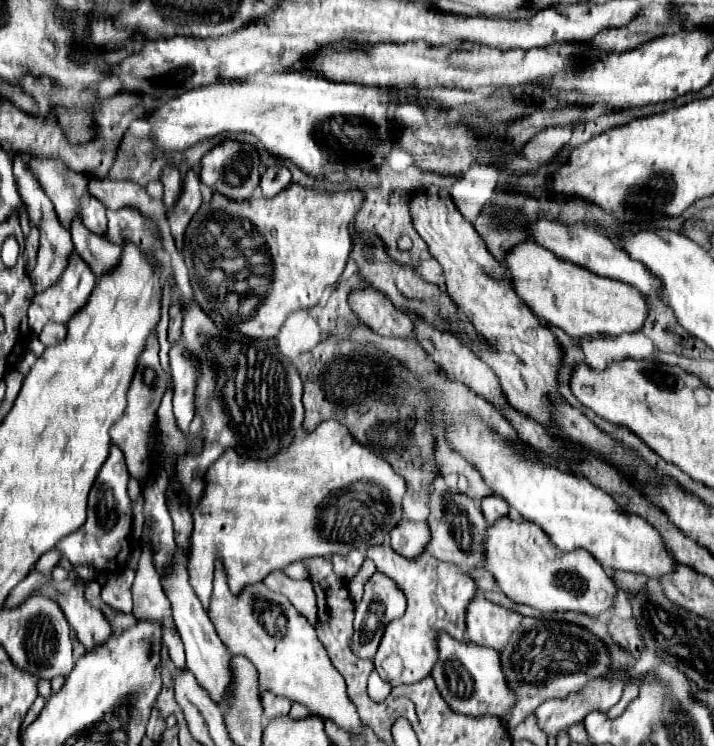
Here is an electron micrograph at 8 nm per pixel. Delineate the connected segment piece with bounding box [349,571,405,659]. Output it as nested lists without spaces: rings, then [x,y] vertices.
[[[375,573],[367,585],[365,585],[365,595],[363,601],[355,607],[355,621],[353,621],[353,637],[349,641],[349,647],[353,649],[353,653],[357,653],[357,657],[361,659],[373,659],[379,647],[379,641],[385,633],[385,627],[401,617],[405,613],[405,595],[397,589],[397,585],[385,577],[383,573]]]

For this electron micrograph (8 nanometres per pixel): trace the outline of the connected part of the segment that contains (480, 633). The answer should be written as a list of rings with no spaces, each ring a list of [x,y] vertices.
[[[477,593],[473,597],[473,603],[469,603],[465,617],[467,637],[475,645],[485,645],[485,647],[489,645],[499,651],[503,649],[511,633],[517,629],[521,619],[523,617],[519,613],[495,605],[489,599],[485,599],[483,593]]]

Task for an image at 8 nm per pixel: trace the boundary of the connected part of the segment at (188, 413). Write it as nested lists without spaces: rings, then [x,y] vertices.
[[[177,343],[169,351],[171,359],[171,375],[173,375],[173,415],[177,429],[183,435],[189,435],[189,425],[195,417],[193,409],[193,391],[199,377],[199,369],[195,369],[193,361],[183,357],[183,347]]]

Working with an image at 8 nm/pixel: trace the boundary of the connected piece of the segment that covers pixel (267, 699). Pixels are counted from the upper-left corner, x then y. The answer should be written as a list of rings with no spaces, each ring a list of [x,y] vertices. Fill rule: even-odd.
[[[263,693],[263,717],[265,717],[265,725],[269,723],[269,719],[279,717],[279,715],[287,715],[291,709],[291,703],[287,701],[287,697],[277,697],[273,693]]]

